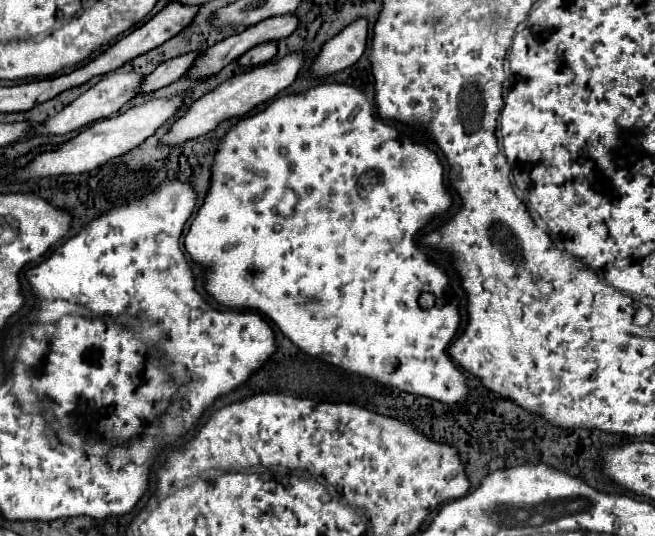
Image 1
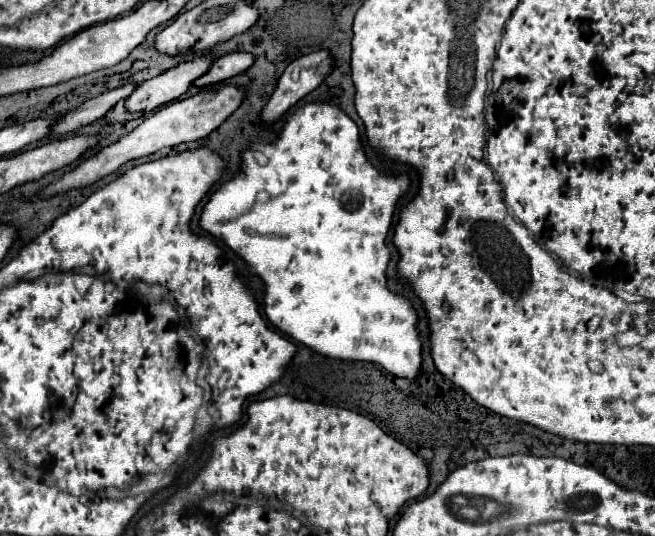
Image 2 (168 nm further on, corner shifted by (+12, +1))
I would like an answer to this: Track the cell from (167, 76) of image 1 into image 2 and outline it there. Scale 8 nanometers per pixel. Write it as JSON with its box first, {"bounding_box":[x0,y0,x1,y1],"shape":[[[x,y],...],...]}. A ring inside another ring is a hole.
{"bounding_box":[50,84,138,136],"shape":[[[124,84],[124,88],[114,88],[112,92],[104,92],[104,96],[86,100],[80,108],[68,112],[68,114],[64,116],[64,120],[60,120],[60,122],[54,126],[54,130],[52,130],[50,136],[74,132],[74,130],[78,130],[80,126],[86,126],[86,124],[90,124],[90,122],[106,116],[108,110],[114,108],[114,104],[116,104],[118,100],[128,98],[136,88],[138,88],[138,84]]]}

